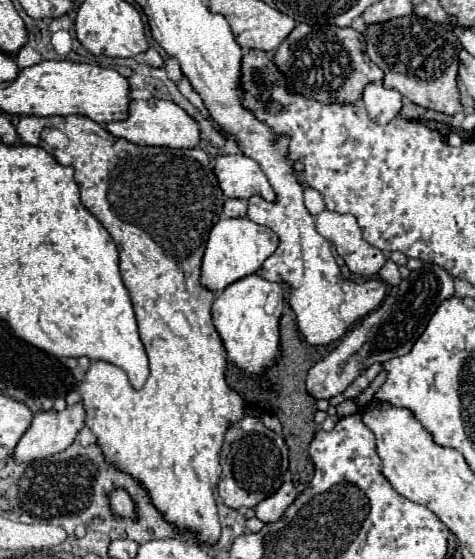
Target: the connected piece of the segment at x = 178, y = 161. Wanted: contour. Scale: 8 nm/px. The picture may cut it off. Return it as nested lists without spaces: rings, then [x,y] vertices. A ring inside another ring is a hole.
[[[85,115],[21,117],[17,133],[23,143],[43,145],[61,165],[75,169],[81,203],[109,231],[119,249],[121,277],[131,295],[139,337],[149,357],[151,373],[141,389],[135,389],[113,363],[95,361],[89,367],[79,385],[87,411],[85,425],[95,433],[97,445],[103,449],[103,455],[107,455],[107,461],[139,479],[169,523],[175,523],[181,531],[193,529],[199,541],[215,543],[221,535],[213,497],[213,487],[221,471],[219,451],[227,425],[243,417],[243,399],[225,383],[225,351],[211,321],[215,293],[199,285],[201,259],[209,231],[221,219],[225,203],[211,159],[199,147],[169,149],[135,145],[127,139],[113,137],[103,125]]]

